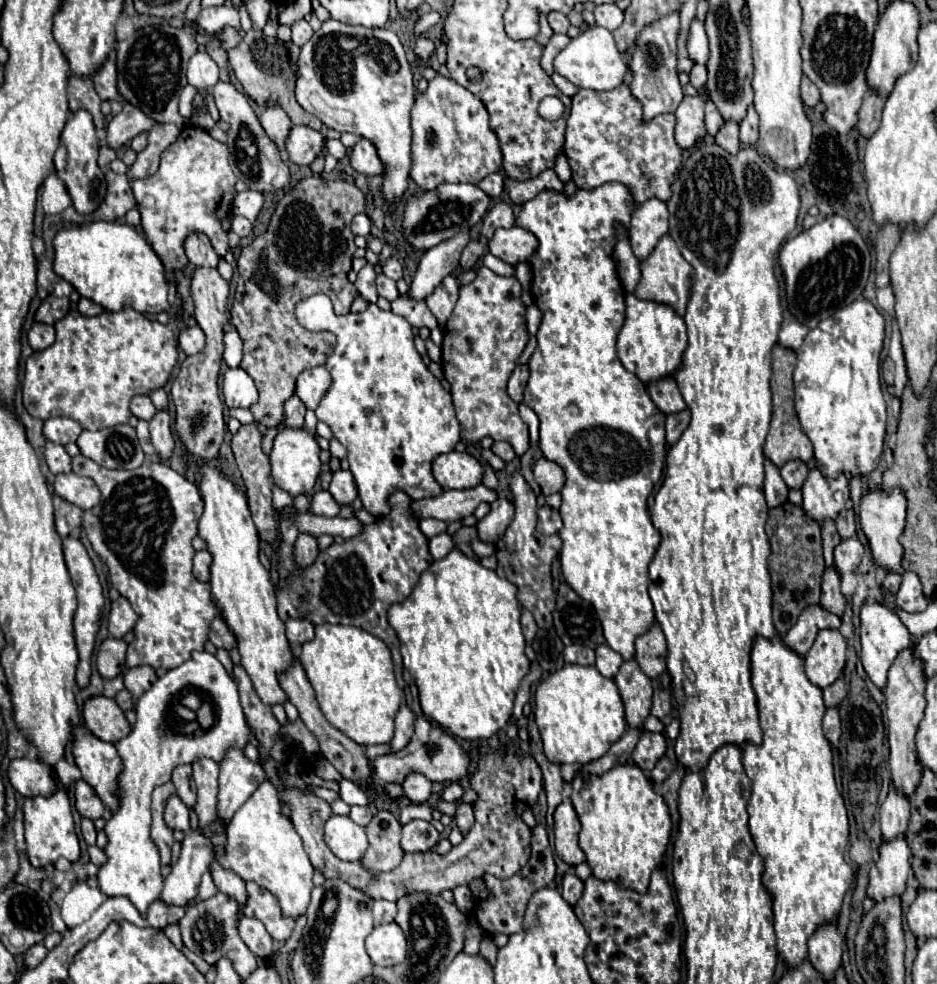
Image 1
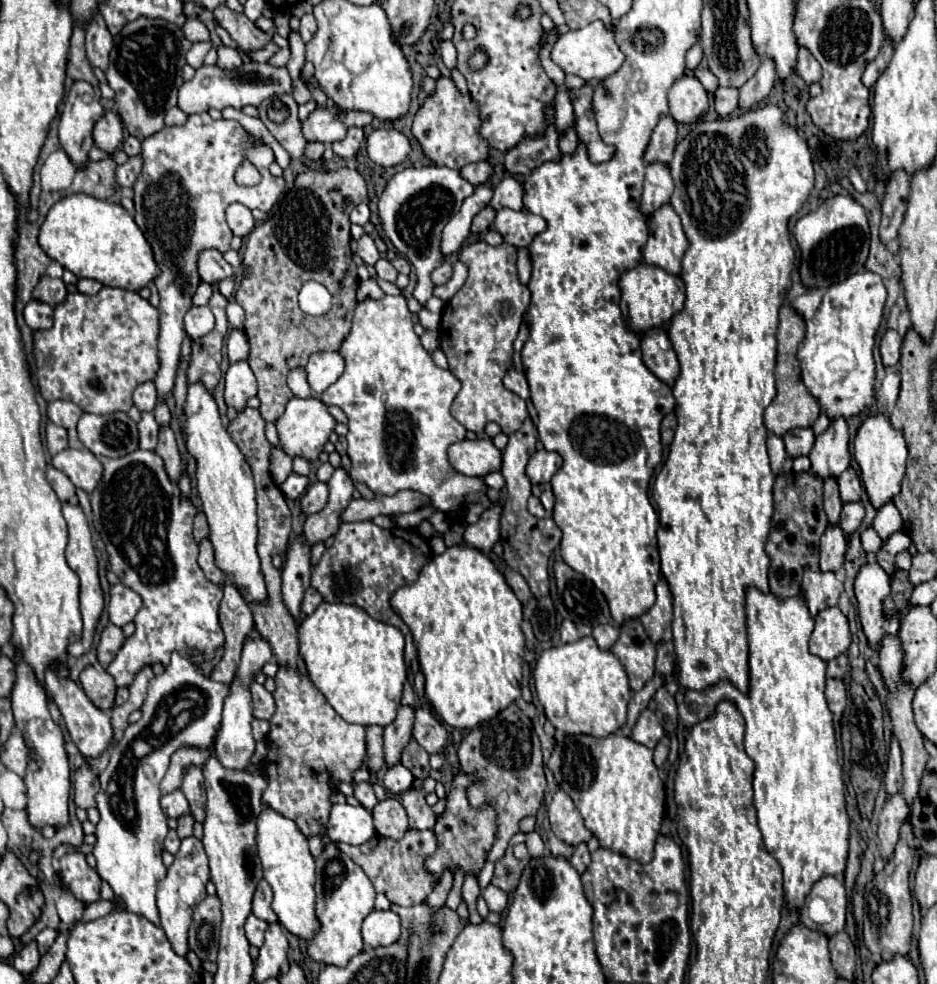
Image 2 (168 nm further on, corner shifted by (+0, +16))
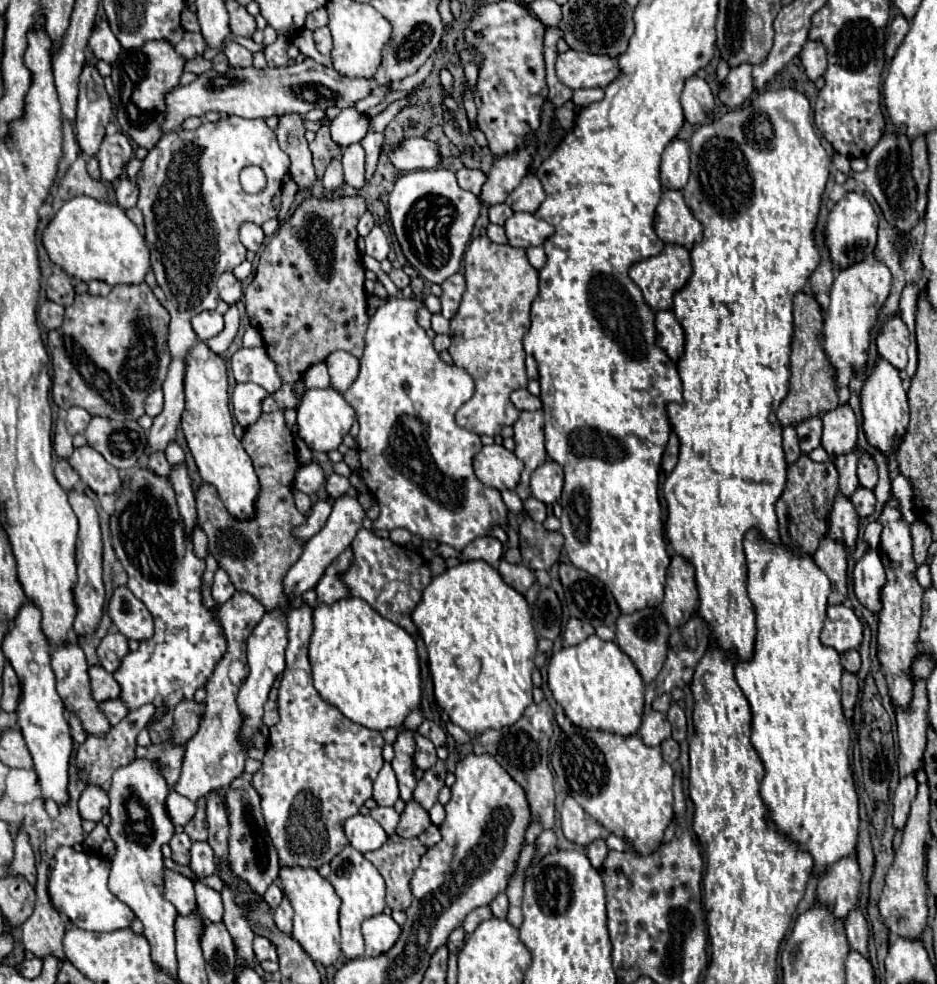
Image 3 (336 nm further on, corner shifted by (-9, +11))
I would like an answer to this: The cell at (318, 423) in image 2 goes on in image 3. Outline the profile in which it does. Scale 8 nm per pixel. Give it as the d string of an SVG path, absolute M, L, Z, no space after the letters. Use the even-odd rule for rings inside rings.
M333 387L309 389L303 397L303 401L297 407L299 435L307 443L307 447L313 449L313 451L333 451L333 449L337 449L355 421L357 421L355 409Z

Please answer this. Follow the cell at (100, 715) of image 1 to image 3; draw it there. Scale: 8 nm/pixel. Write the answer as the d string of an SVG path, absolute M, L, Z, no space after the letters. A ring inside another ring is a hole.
M101 665L89 667L89 677L91 677L91 693L93 693L95 701L107 701L107 699L119 697L119 693L121 693L119 683Z

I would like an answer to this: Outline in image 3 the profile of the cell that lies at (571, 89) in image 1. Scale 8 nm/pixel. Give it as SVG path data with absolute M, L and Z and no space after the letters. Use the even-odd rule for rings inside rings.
M577 89L573 93L573 103L579 105L579 107L587 107L595 101L601 101L603 99L603 91L601 89Z

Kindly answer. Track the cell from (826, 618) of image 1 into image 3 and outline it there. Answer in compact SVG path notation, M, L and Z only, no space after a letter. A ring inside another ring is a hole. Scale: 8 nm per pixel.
M825 535L815 551L815 561L821 565L821 569L825 569L831 581L829 603L843 603L847 599L847 547L841 541Z

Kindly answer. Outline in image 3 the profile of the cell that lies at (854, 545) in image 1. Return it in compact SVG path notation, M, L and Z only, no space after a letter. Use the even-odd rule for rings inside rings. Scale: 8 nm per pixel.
M859 485L859 487L855 489L855 493L851 495L851 501L853 501L859 517L867 517L867 515L871 515L873 509L875 509L875 495L873 495L873 491L871 491L871 489L865 489L865 487L861 487L861 485Z

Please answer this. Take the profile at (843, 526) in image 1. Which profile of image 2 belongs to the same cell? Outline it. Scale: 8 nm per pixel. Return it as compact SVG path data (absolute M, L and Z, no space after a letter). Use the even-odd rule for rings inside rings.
M848 468L840 478L838 478L838 486L840 486L840 498L844 504L848 502L858 502L862 498L862 484L856 476L856 472L852 468Z

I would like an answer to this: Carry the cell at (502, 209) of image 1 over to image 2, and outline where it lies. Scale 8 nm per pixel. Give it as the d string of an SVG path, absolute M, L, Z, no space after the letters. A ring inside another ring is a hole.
M504 178L496 188L494 196L490 200L490 206L494 210L510 208L510 210L522 210L522 184L516 178Z

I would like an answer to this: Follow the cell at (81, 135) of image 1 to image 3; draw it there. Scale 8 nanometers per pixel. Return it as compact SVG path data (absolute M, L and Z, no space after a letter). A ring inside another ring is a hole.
M85 63L79 83L79 105L77 105L77 143L81 145L83 153L95 155L105 127L111 119L111 101L103 87L103 77L95 65Z

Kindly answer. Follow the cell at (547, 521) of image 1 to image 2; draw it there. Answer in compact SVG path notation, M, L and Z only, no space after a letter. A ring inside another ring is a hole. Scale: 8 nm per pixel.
M530 496L530 500L528 500L528 510L530 510L536 518L548 518L548 516L550 516L550 512L540 504L540 500L538 500L536 496Z

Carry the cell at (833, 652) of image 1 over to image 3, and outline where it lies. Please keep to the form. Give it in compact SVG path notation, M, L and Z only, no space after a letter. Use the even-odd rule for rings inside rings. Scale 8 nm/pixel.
M829 605L825 627L821 631L821 643L827 647L845 653L849 649L859 647L863 639L863 625L853 613L853 609L845 605Z

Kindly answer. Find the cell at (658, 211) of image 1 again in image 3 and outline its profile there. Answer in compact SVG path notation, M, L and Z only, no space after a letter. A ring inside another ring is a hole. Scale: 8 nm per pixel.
M675 137L663 151L661 159L661 185L665 189L683 189L689 177L691 145L685 139Z

